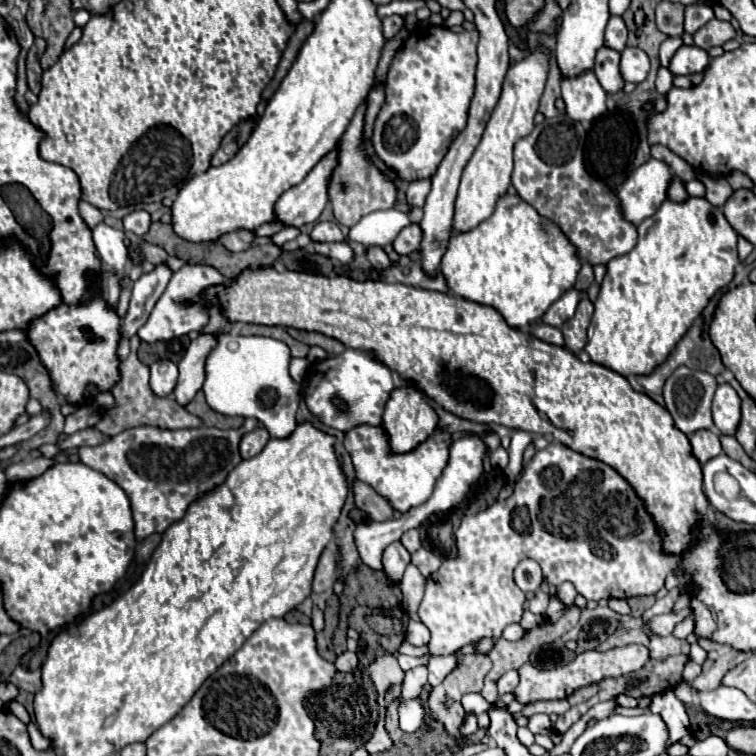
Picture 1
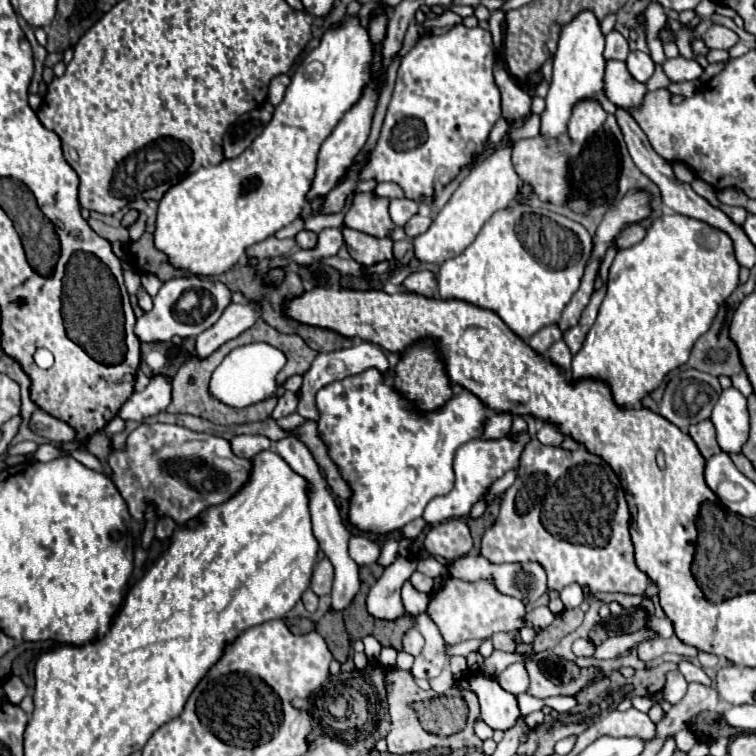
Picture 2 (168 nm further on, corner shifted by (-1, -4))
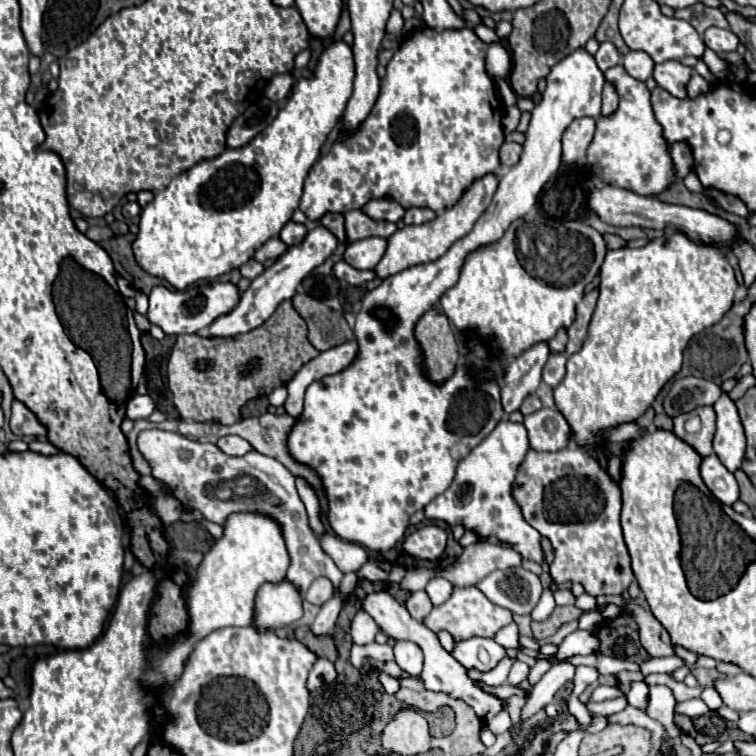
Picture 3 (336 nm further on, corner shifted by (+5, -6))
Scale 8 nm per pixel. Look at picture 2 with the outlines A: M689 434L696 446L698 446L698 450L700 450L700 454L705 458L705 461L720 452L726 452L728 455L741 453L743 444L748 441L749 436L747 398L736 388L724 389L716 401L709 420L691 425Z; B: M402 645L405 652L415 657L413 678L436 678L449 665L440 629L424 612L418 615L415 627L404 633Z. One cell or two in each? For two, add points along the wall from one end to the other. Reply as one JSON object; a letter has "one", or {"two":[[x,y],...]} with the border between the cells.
{"A":{"two":[[709,418],[713,425],[717,444],[723,451]]},"B":{"two":[[415,626],[415,629],[423,637],[424,641],[424,645],[416,657]]}}

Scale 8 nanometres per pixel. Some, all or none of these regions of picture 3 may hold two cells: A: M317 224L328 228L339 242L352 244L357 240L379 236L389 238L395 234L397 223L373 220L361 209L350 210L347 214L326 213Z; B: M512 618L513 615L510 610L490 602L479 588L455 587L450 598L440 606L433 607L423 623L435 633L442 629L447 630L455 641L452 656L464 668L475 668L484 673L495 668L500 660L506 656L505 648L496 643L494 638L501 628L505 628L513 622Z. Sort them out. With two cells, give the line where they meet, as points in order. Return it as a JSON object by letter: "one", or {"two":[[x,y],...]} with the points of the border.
{"A":{"two":[[343,215],[344,229],[346,242]]},"B":{"two":[[493,639],[475,635],[455,641]]}}

